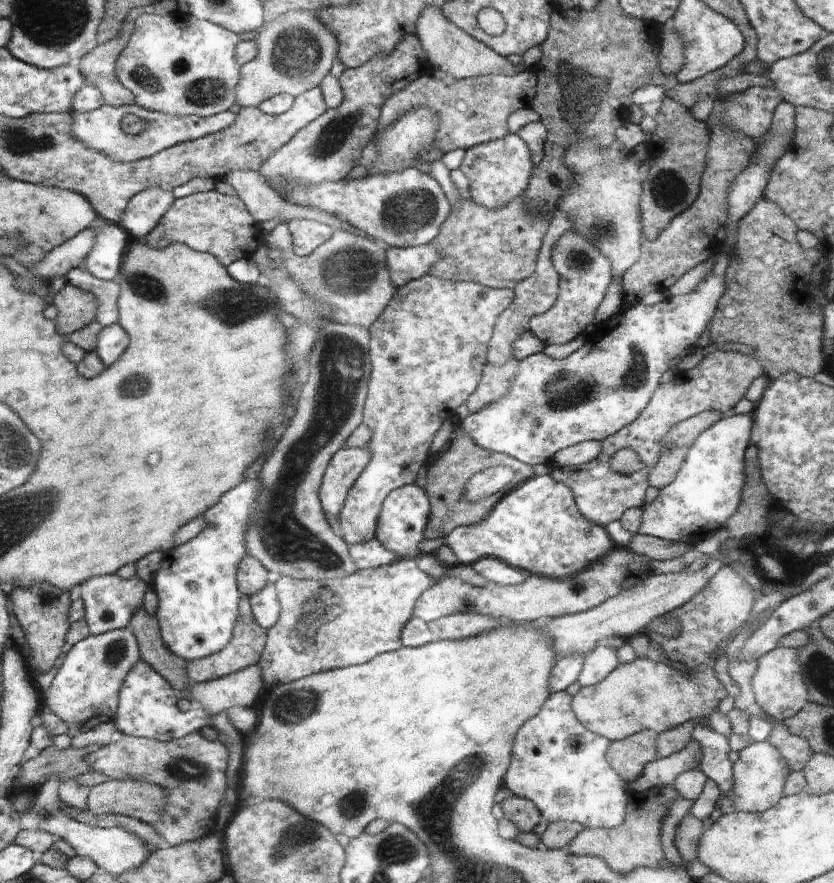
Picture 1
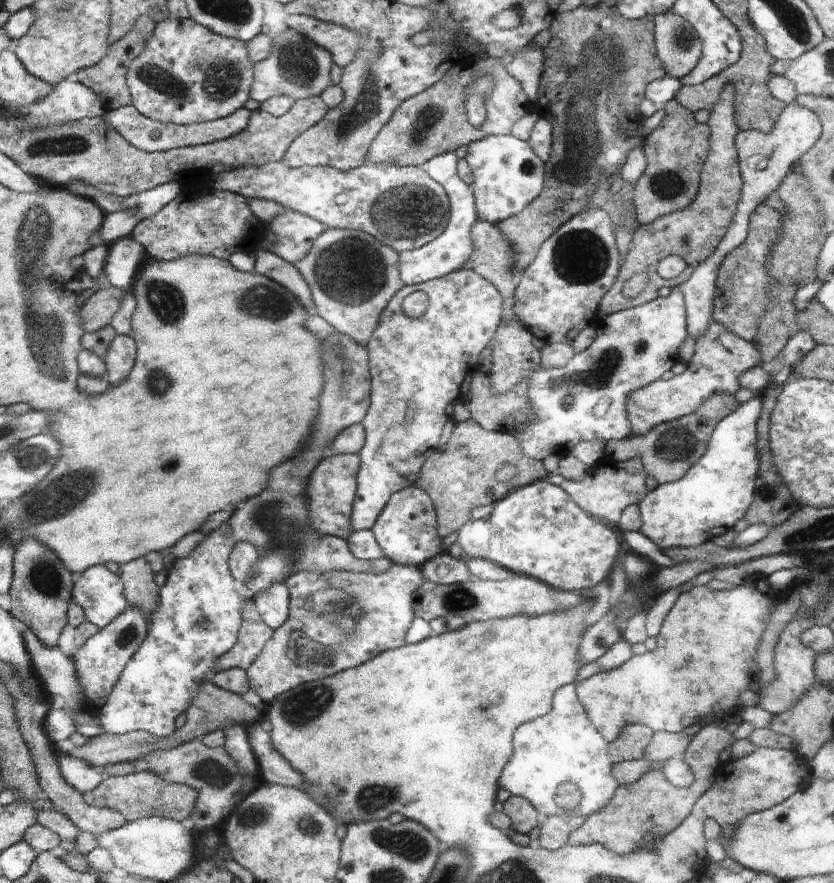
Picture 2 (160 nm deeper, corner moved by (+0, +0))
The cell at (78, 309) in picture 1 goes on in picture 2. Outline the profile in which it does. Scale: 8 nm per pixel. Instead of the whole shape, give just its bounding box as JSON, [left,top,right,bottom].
[81,287,125,333]

